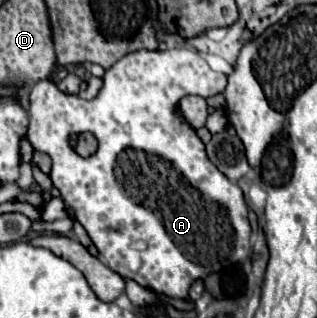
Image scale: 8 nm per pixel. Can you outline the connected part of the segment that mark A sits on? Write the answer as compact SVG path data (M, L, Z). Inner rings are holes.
M176 48L126 54L106 70L104 86L94 100L64 94L52 80L36 82L30 92L28 140L34 150L46 152L52 158L52 184L70 206L74 220L86 228L110 270L118 272L124 280L134 280L168 298L190 300L188 290L198 278L220 272L230 262L244 264L252 258L252 230L244 192L208 160L196 130L178 112L178 100L182 96L196 94L207 99L220 94L224 88L226 76L214 72L200 52ZM72 132L92 132L98 140L96 154L90 158L78 156L68 144Z

